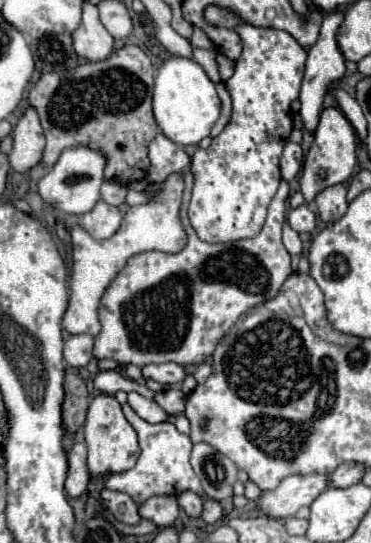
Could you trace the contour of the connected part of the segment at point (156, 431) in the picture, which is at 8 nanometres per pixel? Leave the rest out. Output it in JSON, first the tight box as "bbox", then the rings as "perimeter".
{"bbox":[104,405,204,503],"perimeter":[[[124,405],[124,415],[130,421],[130,425],[136,429],[136,433],[140,437],[144,437],[144,445],[140,447],[142,453],[138,457],[138,463],[124,471],[124,473],[116,473],[116,475],[106,475],[104,477],[104,485],[106,489],[114,489],[114,491],[124,491],[128,493],[136,503],[142,503],[154,495],[180,495],[184,491],[194,491],[200,497],[204,497],[202,491],[202,483],[196,477],[192,465],[190,465],[190,449],[192,449],[192,441],[188,435],[180,433],[174,423],[164,421],[164,423],[148,423],[142,417],[136,415],[136,411],[130,405]]]}

